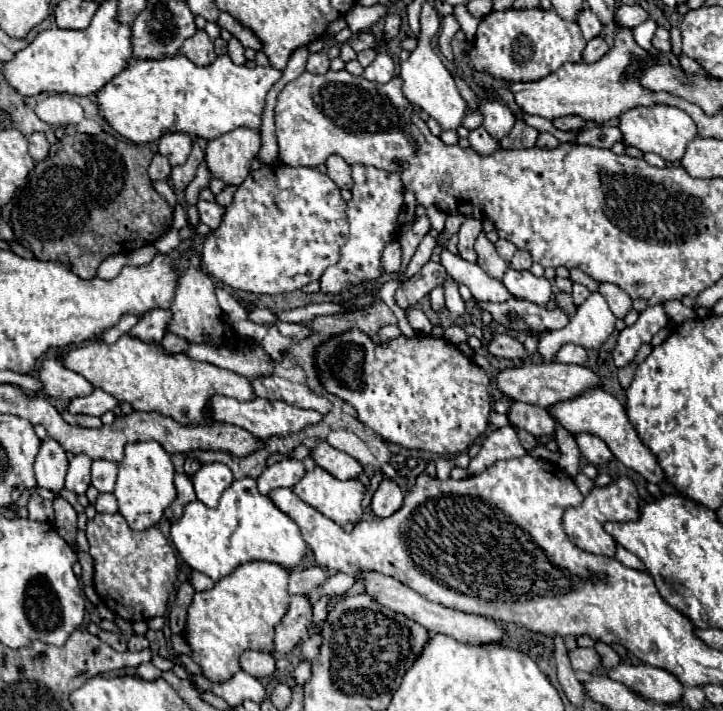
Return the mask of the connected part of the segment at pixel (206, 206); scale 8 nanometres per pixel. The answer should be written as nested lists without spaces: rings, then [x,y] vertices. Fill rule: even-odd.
[[[198,201],[198,213],[200,213],[200,221],[204,225],[208,225],[210,229],[218,229],[220,223],[222,223],[222,217],[224,217],[224,207],[218,205],[216,201],[210,203],[210,201]]]

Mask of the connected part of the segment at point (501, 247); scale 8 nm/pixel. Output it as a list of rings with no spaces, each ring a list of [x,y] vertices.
[[[498,239],[496,241],[496,251],[498,251],[498,255],[504,261],[510,261],[514,257],[514,253],[516,253],[516,245],[510,243],[510,241],[506,241],[506,239]]]

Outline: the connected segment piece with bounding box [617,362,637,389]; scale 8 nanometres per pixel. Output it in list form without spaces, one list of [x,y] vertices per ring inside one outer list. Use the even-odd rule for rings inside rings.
[[[632,362],[624,368],[620,368],[620,371],[618,371],[617,376],[618,379],[620,379],[620,385],[622,385],[624,389],[628,389],[628,387],[630,387],[630,383],[632,383],[632,377],[634,377],[636,368],[637,364]]]

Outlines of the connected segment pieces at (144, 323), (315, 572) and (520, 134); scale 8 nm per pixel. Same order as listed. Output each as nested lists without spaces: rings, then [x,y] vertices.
[[[152,309],[140,317],[130,335],[138,335],[138,339],[146,343],[160,343],[162,337],[168,333],[170,319],[172,319],[170,309]]]
[[[310,567],[304,571],[292,571],[288,593],[290,595],[304,595],[304,593],[308,593],[314,587],[320,587],[324,583],[326,583],[326,573],[320,567]]]
[[[518,121],[510,135],[506,135],[506,139],[500,141],[500,149],[530,149],[536,145],[538,135],[540,133],[534,127],[526,125],[524,121]]]

